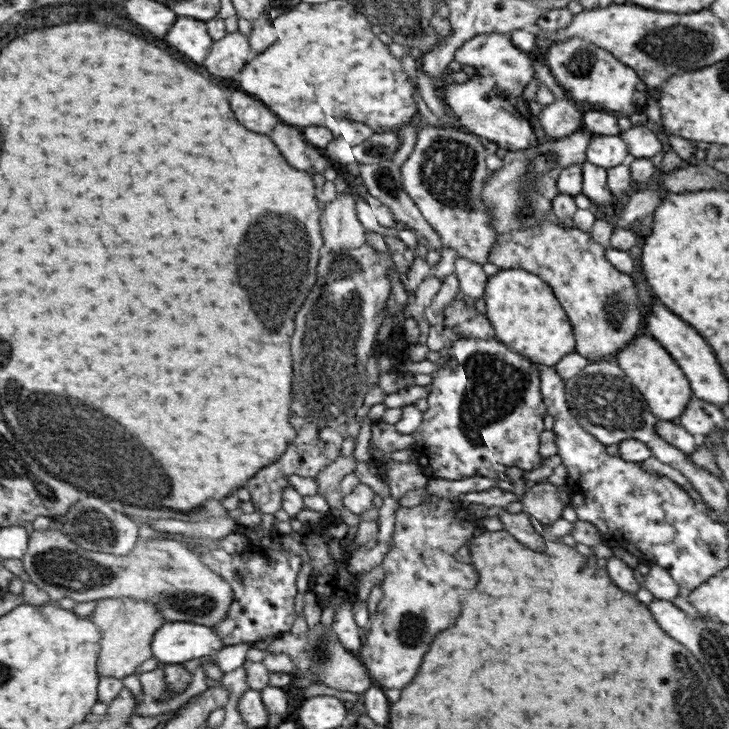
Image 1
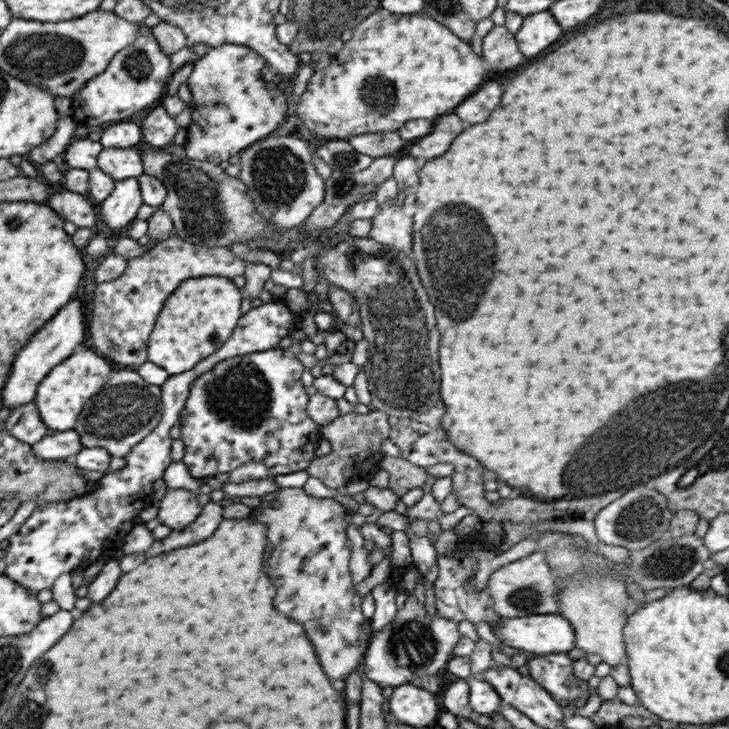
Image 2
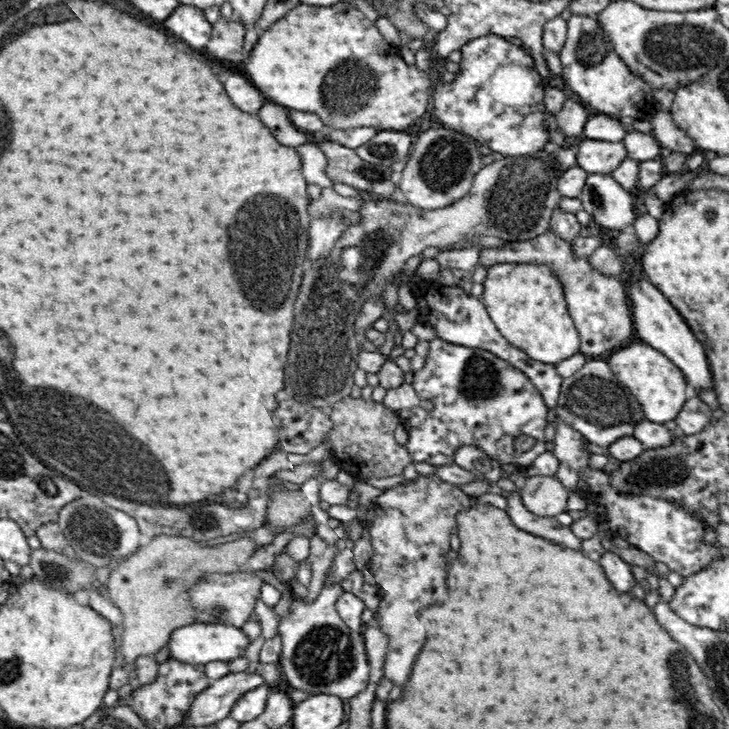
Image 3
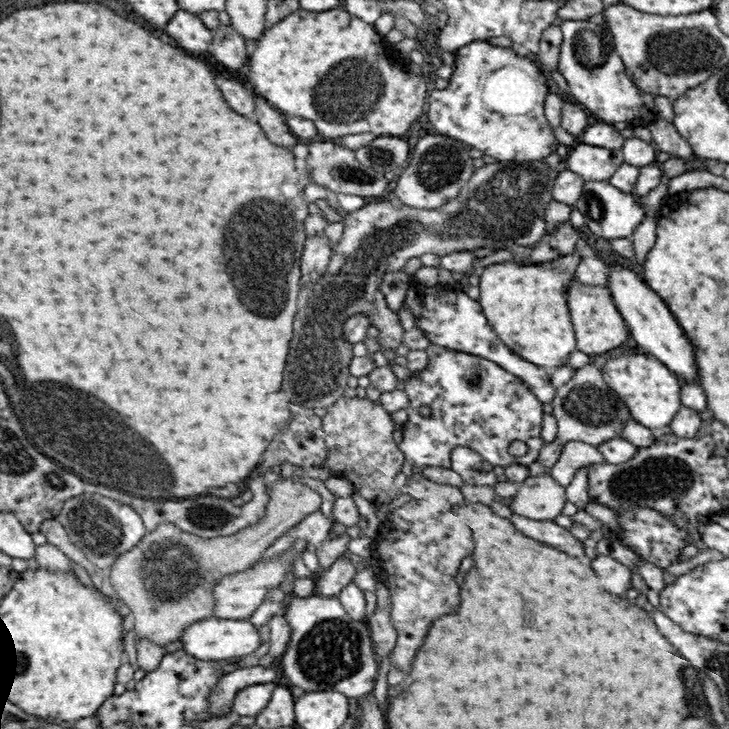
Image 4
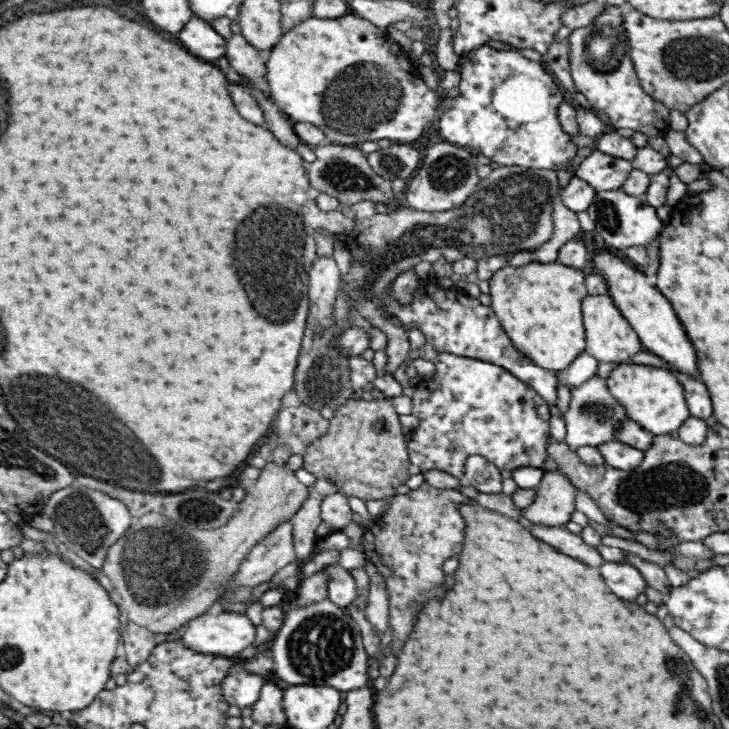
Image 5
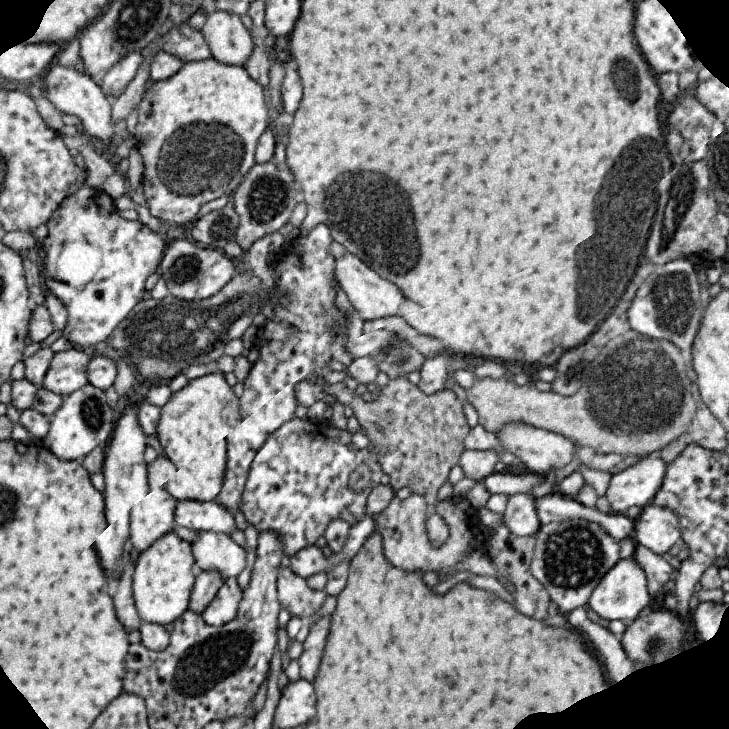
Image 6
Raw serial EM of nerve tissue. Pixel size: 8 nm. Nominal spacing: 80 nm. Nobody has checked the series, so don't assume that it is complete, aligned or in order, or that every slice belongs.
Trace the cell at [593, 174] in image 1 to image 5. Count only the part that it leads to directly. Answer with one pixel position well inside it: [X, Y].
[622, 221]

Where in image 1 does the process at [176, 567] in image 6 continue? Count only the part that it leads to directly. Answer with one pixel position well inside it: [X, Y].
[647, 365]

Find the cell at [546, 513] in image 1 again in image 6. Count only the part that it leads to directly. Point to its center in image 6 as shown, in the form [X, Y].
[294, 591]

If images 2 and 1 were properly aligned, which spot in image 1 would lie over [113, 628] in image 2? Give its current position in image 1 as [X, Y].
[611, 619]

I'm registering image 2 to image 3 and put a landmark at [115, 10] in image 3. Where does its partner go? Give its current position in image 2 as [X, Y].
[608, 20]

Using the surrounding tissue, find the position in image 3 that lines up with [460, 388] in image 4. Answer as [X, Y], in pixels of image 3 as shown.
[465, 384]

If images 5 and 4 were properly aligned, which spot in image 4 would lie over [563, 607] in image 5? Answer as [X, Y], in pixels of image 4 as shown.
[573, 613]

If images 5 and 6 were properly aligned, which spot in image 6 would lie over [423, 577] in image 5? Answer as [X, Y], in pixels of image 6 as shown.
[450, 569]

